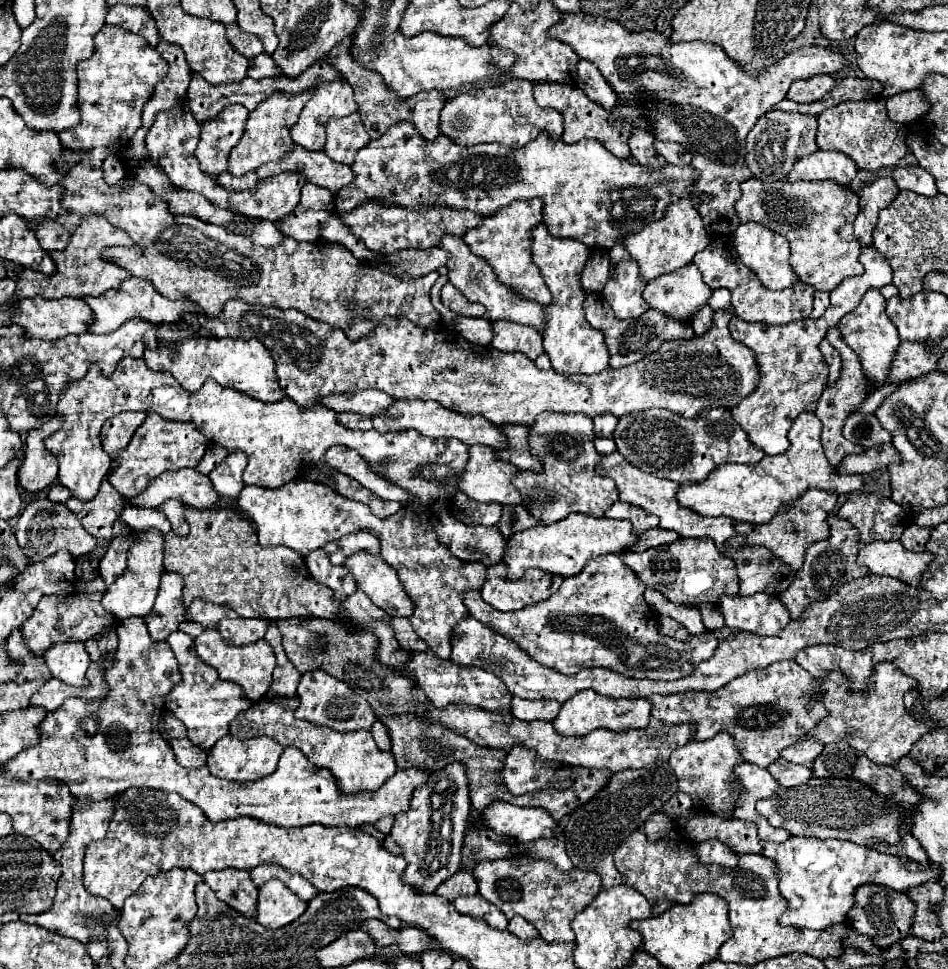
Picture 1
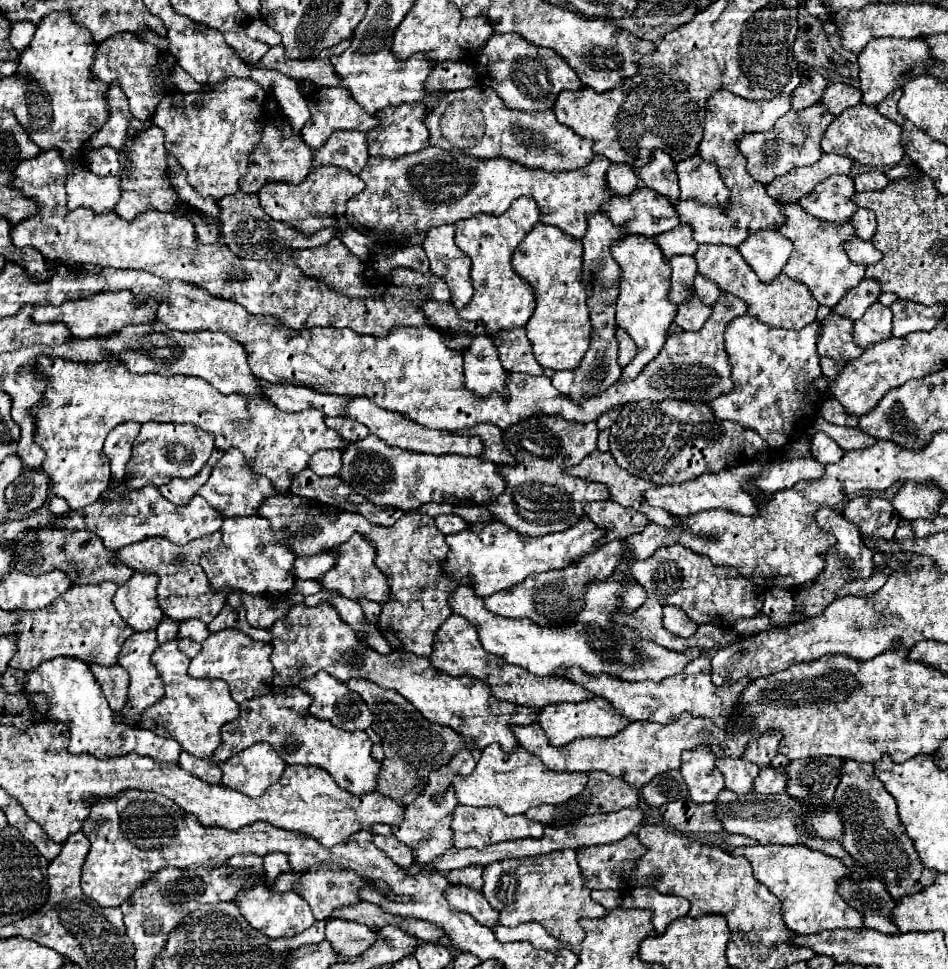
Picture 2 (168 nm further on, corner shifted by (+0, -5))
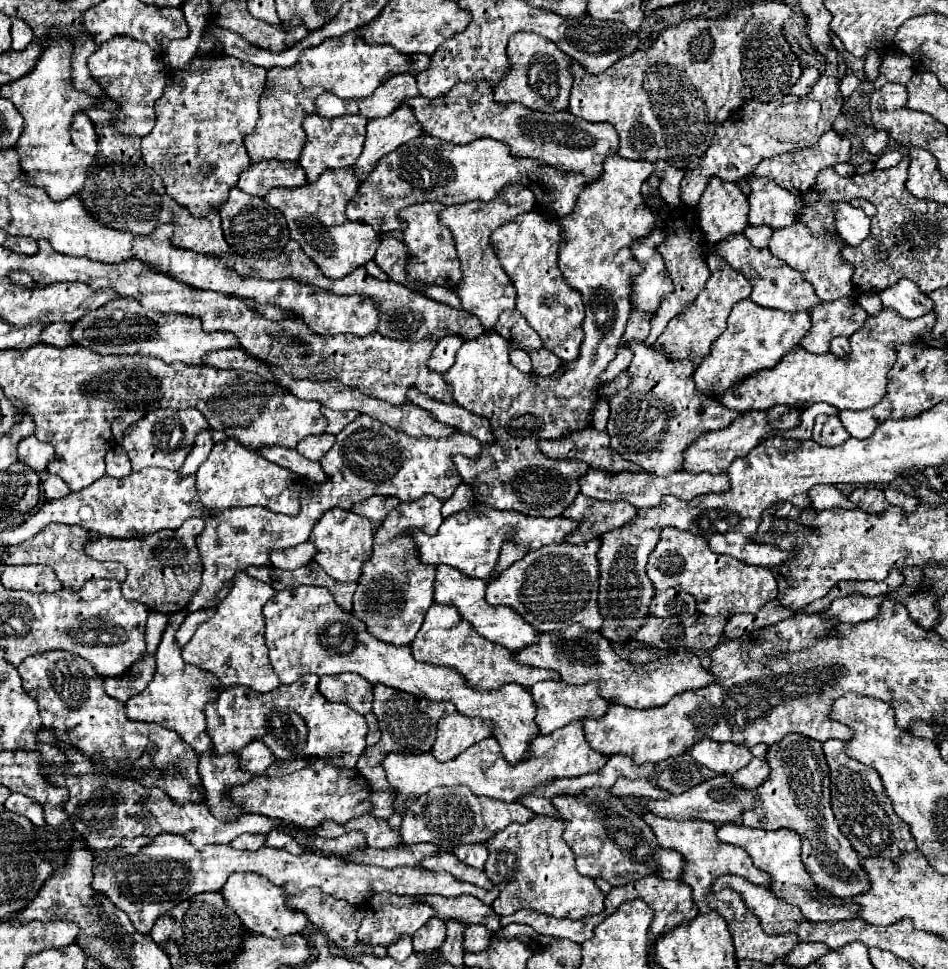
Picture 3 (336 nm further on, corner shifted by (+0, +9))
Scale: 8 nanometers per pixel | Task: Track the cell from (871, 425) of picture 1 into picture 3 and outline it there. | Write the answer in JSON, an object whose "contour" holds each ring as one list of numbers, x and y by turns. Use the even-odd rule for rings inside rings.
{"contour":[[819,414,815,418,813,440,819,442,821,446,839,446,839,444,843,444,847,440,847,430,843,428,843,424,841,424,841,420,837,416]]}

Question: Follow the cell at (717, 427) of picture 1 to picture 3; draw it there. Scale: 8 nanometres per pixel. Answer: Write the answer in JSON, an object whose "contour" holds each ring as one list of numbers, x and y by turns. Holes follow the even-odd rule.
{"contour":[[629,342,627,346,633,352,629,366,631,382,609,400,611,416,607,434,611,436,611,448,647,472,669,476,683,470,683,454,691,442,701,434,727,428,733,420,741,418,743,412,729,410,717,400,697,392,693,382,695,368,689,360,673,362,643,342]]}

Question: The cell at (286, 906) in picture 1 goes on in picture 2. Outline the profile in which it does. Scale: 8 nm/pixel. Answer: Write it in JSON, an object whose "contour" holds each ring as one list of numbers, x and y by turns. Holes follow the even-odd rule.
{"contour":[[259,882,255,886,247,888,245,892,241,890,235,896,235,904,237,904,239,912,245,916,245,920,269,938,293,938,295,934,303,932,305,928,313,926,313,922,315,922,311,908,307,908,307,902,299,900,299,896,295,896,295,892,285,892,283,896,275,896,273,892,267,892,267,888,263,888,263,884,259,884]]}

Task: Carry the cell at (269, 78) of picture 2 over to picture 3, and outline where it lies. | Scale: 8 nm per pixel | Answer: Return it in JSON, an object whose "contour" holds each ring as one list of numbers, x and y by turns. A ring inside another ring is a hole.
{"contour":[[307,114,303,120,303,130,307,134,307,142,303,146,299,164,307,172,307,182,313,182,323,170,327,168,345,168,353,166,359,154,363,152,363,142,365,142,365,124,367,118,363,116,339,116,335,120,319,118,317,114]]}

